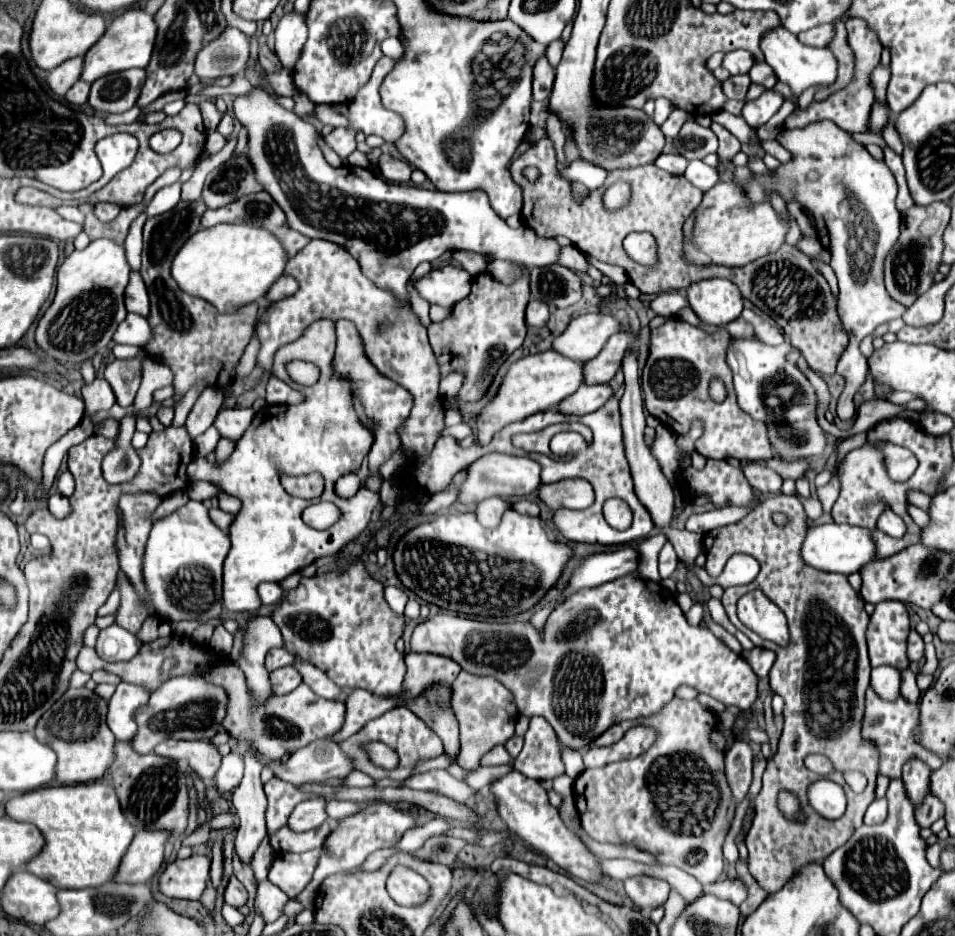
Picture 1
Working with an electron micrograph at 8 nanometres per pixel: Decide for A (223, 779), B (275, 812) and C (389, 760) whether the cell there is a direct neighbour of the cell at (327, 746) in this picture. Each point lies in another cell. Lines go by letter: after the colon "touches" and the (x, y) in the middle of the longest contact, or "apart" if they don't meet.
A: apart
B: touches (286, 781)
C: apart

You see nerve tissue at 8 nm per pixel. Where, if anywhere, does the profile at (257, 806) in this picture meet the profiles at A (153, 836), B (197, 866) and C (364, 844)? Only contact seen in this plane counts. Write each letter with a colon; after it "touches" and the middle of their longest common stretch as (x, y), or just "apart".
A: apart
B: apart
C: apart

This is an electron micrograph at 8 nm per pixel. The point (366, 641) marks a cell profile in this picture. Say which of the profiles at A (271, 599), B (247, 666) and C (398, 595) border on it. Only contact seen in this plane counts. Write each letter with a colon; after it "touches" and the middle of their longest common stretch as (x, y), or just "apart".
A: touches (281, 599)
B: touches (278, 629)
C: touches (389, 605)

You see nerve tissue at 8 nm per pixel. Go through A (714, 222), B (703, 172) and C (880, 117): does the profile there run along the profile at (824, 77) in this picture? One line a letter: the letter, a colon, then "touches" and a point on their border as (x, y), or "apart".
A: apart
B: apart
C: apart

